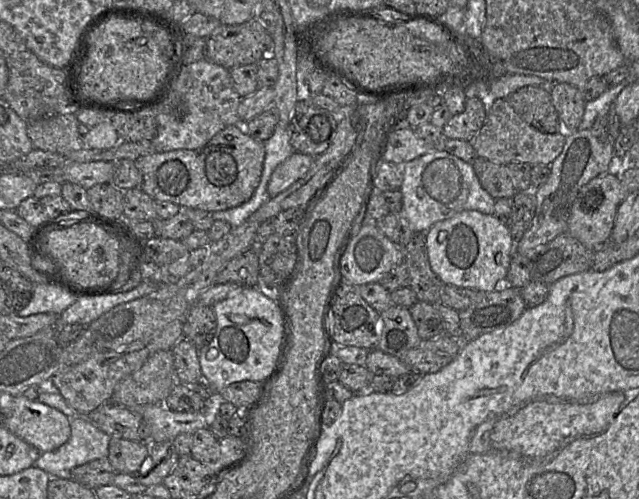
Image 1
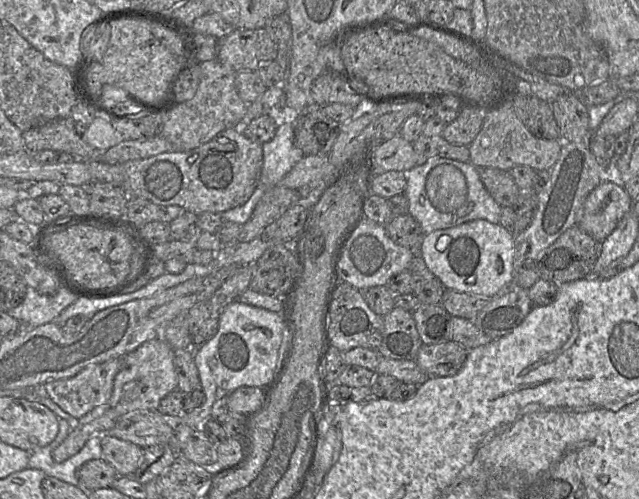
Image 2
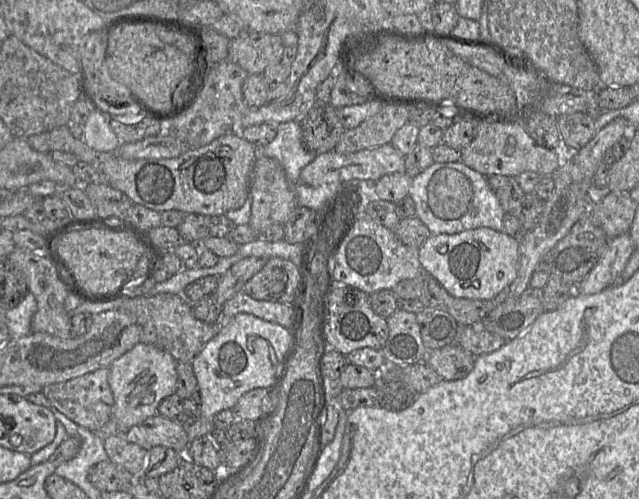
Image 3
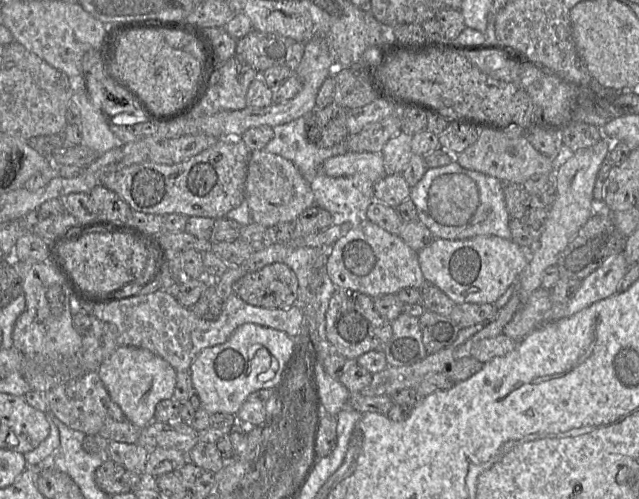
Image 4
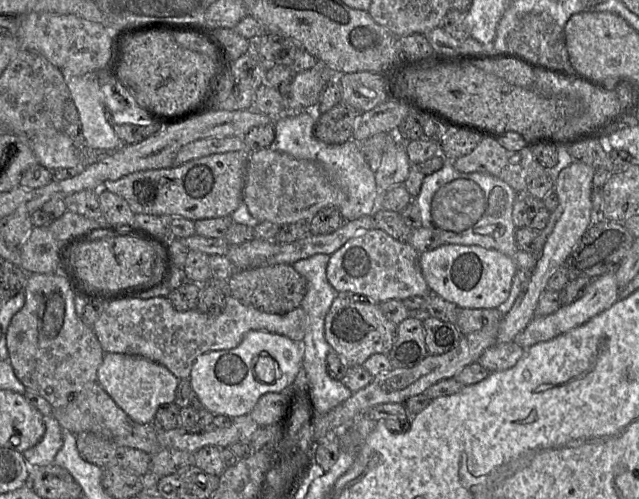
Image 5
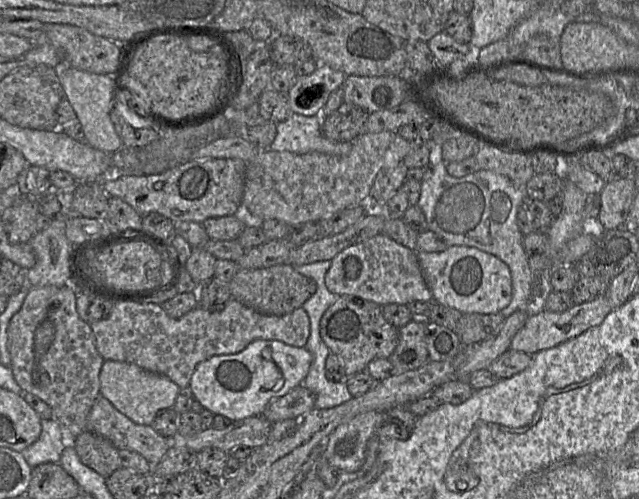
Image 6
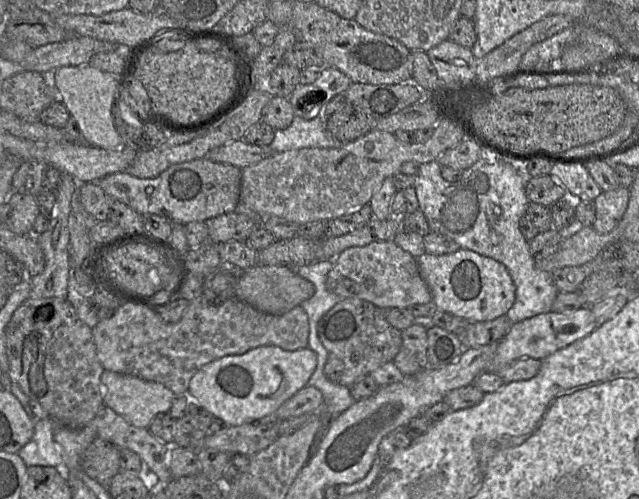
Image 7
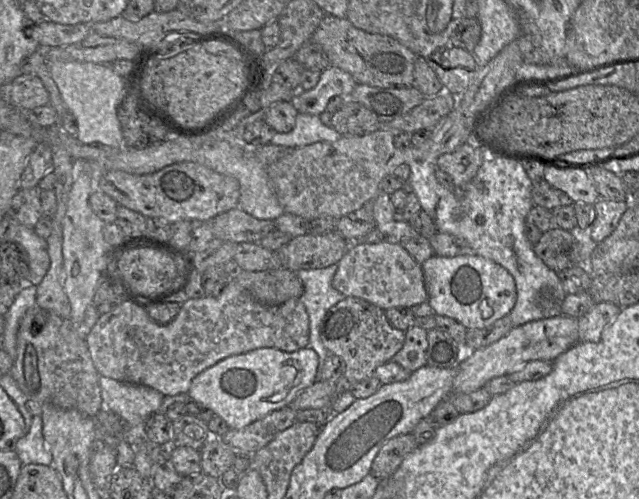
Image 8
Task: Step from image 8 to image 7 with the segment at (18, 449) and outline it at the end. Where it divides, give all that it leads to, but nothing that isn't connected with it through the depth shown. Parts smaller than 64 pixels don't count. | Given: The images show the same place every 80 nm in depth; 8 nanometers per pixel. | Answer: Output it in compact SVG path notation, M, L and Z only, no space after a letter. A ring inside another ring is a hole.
M38 418L31 440L19 451L18 455L27 467L52 466L62 468L62 448L54 440L54 421L51 418Z

